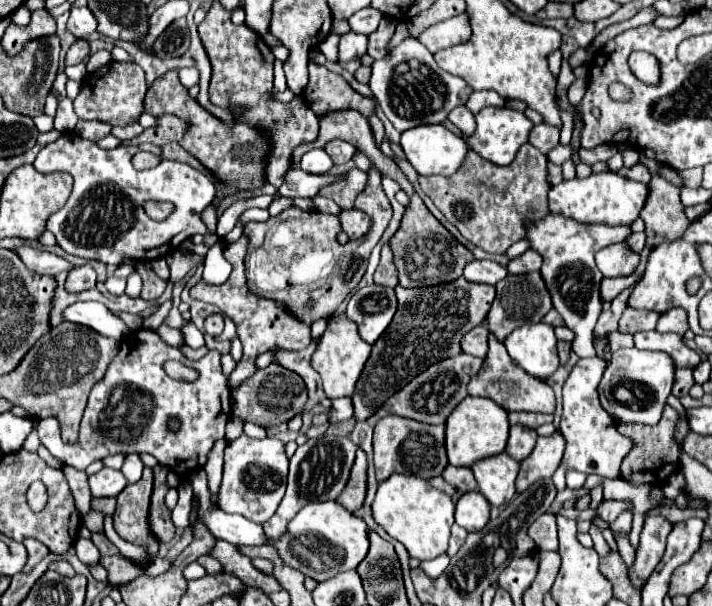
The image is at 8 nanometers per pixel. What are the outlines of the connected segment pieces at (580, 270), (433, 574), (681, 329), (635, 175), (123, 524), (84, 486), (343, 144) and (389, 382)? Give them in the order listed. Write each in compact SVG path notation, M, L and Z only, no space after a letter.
M548 214L544 220L532 224L528 228L526 238L532 242L532 250L542 254L544 264L542 264L542 276L544 282L552 294L554 308L560 312L564 318L564 324L576 334L572 342L572 350L580 358L590 358L594 356L594 324L602 312L600 308L600 280L602 274L596 268L594 254L596 250L620 242L620 236L628 236L630 228L628 226L594 226L594 224L580 224L576 220L558 216L558 214Z
M442 554L442 556L438 556L438 558L434 558L434 560L428 560L428 562L422 562L420 564L420 568L430 576L430 578L438 578L444 570L446 570L446 566L448 566L448 562L450 562L450 558L446 556L446 554Z
M676 308L676 312L672 312L672 318L660 318L658 320L656 330L658 332L676 332L676 334L682 336L688 330L686 312L682 308Z
M638 162L638 164L630 166L630 168L624 166L624 168L618 170L618 174L624 176L624 178L630 178L630 180L638 180L638 182L650 182L650 178L652 178L648 166L644 166L642 162Z
M152 468L144 470L144 476L136 484L128 484L118 494L118 506L114 512L114 528L120 534L120 538L142 546L150 560L156 560L160 544L156 538L152 538L152 532L148 530L148 506L154 486L154 474Z
M64 466L62 470L64 470L64 476L70 484L72 496L76 500L76 508L80 510L82 516L86 516L90 510L90 500L92 500L92 494L88 490L88 474L76 470L74 466Z
M346 140L328 142L328 146L324 146L324 150L330 154L330 158L332 158L334 164L348 162L354 156L354 152L356 152L356 148L350 142L346 142Z
M458 278L444 286L396 286L394 290L398 298L398 310L388 330L372 346L372 354L362 370L362 376L356 384L356 392L352 396L354 418L358 420L366 420L370 414L374 414L376 408L380 408L394 392L406 386L428 366L460 354L462 336L484 322L496 294L494 286L472 284L464 278Z

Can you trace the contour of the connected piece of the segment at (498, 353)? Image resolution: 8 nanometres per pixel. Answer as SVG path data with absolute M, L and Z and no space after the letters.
M490 334L490 350L488 350L488 356L484 360L484 366L480 368L480 372L468 384L468 394L470 396L492 398L494 402L500 402L500 406L506 412L524 410L524 412L554 414L554 410L556 410L554 390L544 380L534 378L530 374L524 374L524 370L520 370L520 366L516 366L516 362L512 362L504 344L498 342L494 334Z

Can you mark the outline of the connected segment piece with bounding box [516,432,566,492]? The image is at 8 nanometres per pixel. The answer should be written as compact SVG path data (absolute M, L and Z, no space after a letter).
M554 432L552 436L540 436L534 452L524 462L520 462L516 490L522 492L536 480L550 478L562 460L564 448L566 448L566 442L560 432Z

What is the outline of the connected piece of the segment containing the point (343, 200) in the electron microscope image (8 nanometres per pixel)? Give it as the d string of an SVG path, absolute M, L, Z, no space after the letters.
M352 168L344 172L342 180L320 188L318 196L332 198L342 210L350 210L354 206L354 198L364 190L364 186L366 186L366 172Z

